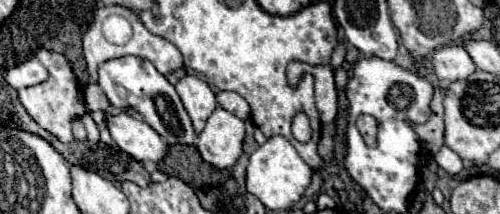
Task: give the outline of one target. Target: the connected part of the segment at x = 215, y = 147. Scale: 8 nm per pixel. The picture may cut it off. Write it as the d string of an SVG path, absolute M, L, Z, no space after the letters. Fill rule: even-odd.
M217 107L197 139L197 149L203 161L215 169L229 169L243 153L243 139L245 123L223 107Z

